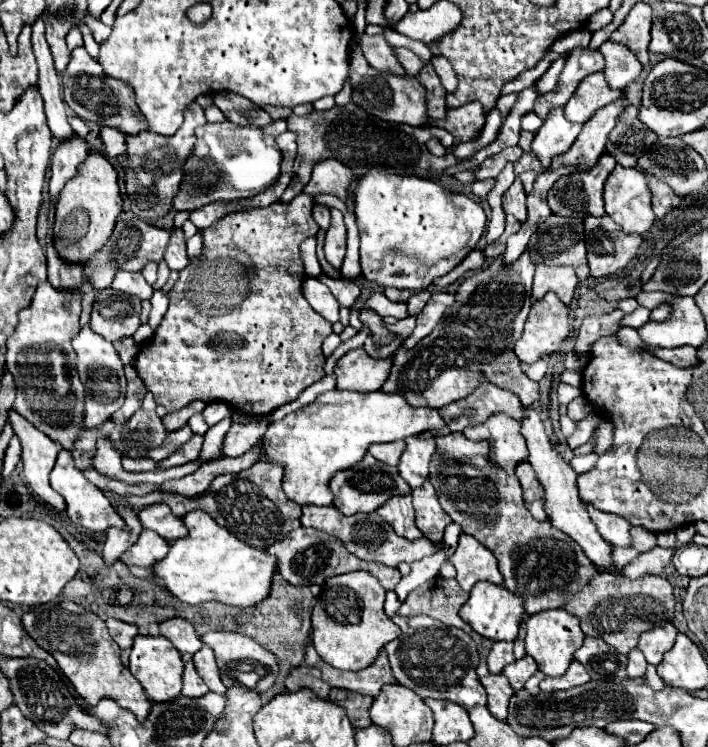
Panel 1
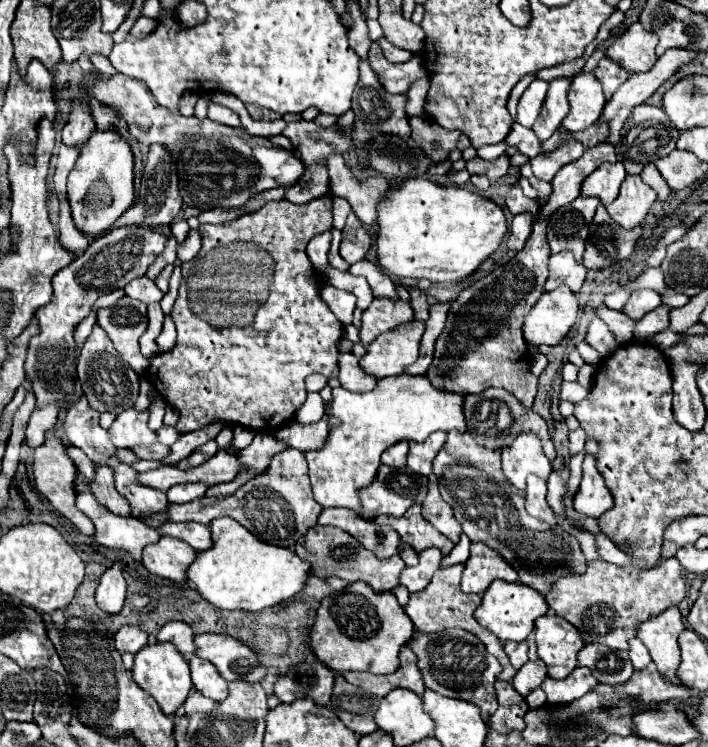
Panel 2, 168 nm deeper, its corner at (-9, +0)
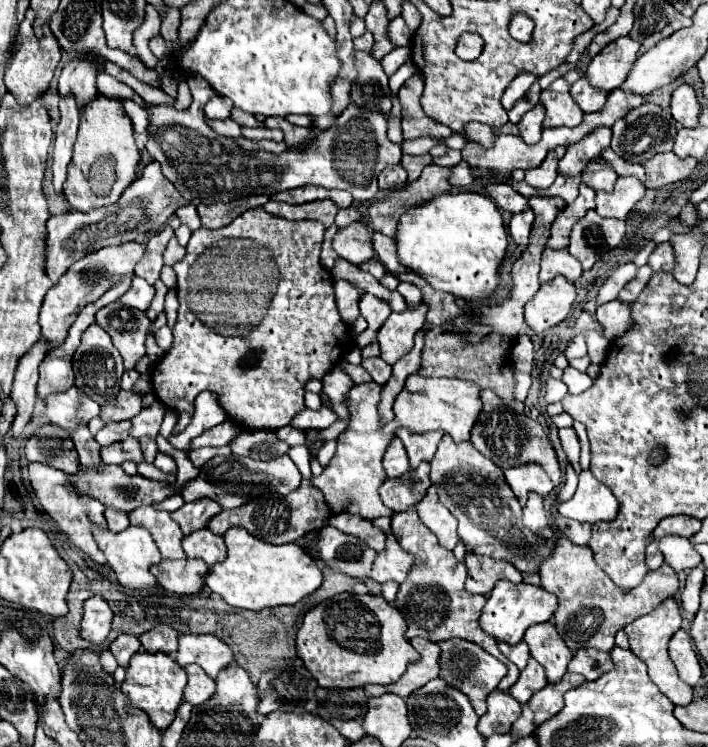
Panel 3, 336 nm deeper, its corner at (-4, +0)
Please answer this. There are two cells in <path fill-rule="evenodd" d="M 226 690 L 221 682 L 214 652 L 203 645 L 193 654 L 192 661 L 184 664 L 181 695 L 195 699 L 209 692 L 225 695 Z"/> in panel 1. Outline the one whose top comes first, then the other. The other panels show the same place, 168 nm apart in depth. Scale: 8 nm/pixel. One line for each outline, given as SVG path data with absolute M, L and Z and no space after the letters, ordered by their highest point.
M203 645L192 657L195 671L203 679L203 683L209 687L210 692L225 695L226 686L221 682L219 668L215 661L214 652L207 645Z
M193 661L184 664L181 695L195 699L209 692L209 687L203 683L199 673L195 671Z

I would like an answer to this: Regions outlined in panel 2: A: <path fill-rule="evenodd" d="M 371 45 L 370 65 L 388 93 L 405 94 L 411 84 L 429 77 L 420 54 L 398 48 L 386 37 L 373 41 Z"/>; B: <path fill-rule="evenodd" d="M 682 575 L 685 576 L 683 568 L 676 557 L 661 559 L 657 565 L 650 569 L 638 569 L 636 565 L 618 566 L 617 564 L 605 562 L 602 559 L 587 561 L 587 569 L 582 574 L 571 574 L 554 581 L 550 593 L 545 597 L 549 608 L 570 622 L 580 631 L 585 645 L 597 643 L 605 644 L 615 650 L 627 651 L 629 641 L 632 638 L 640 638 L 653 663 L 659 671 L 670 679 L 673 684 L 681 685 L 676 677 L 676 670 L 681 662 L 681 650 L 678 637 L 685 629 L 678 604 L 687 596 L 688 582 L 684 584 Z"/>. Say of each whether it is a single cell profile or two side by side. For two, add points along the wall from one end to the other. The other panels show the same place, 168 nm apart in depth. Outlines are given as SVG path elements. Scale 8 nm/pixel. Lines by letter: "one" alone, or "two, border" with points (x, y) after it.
A: two, border (377, 41), (383, 54), (391, 61), (403, 62), (410, 59), (414, 54)
B: two, border (676, 606), (671, 605), (662, 613), (653, 615), (644, 621), (636, 630), (637, 636)

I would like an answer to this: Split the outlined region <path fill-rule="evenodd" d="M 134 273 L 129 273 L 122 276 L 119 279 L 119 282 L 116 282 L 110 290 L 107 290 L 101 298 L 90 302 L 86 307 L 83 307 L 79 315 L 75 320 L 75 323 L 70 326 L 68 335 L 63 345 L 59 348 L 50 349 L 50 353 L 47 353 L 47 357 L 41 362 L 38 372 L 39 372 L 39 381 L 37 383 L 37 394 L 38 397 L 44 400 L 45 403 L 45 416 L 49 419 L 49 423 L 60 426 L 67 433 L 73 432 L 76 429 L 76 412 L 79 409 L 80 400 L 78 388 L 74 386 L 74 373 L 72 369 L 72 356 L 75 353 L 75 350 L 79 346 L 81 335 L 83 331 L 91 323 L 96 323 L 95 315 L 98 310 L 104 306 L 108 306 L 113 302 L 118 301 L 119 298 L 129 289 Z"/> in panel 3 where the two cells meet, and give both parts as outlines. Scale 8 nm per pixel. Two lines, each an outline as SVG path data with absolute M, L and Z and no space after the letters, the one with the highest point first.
M129 273L127 275L122 276L119 279L119 282L116 282L110 290L107 290L101 298L90 302L86 307L83 307L82 311L80 311L79 315L75 320L75 323L70 326L70 330L68 331L68 335L65 341L63 341L63 345L59 346L59 348L50 349L50 353L47 353L47 357L43 359L41 362L38 372L39 372L39 381L37 383L37 394L38 397L44 399L44 397L49 396L51 393L60 393L63 391L67 391L68 388L72 388L74 386L74 373L72 369L72 356L75 353L75 350L79 346L81 335L83 335L83 331L86 330L87 327L91 323L96 323L95 315L98 310L103 308L104 306L108 306L113 302L118 301L119 298L129 289L134 273Z
M73 386L67 391L51 393L43 400L49 423L60 426L67 433L76 429L76 412L80 405L78 388Z

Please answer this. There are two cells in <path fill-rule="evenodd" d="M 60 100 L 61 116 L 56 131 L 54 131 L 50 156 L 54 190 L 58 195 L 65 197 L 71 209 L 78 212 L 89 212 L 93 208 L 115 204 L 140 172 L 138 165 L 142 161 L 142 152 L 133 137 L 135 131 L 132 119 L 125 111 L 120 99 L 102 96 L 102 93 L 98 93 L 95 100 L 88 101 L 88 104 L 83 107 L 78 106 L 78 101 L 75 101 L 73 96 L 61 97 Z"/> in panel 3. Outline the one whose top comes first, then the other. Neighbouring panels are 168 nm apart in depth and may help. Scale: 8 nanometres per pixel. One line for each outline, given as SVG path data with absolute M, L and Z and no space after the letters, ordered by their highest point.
M98 93L95 100L88 101L88 104L80 107L77 141L73 145L71 162L67 167L67 176L63 183L63 197L69 202L71 209L89 212L93 208L115 204L127 187L136 180L140 172L138 165L142 161L142 152L135 142L134 134L132 119L120 99Z
M73 96L61 97L60 100L61 116L51 145L50 170L54 190L58 195L63 196L63 183L67 176L67 167L71 162L73 145L77 141L80 106Z

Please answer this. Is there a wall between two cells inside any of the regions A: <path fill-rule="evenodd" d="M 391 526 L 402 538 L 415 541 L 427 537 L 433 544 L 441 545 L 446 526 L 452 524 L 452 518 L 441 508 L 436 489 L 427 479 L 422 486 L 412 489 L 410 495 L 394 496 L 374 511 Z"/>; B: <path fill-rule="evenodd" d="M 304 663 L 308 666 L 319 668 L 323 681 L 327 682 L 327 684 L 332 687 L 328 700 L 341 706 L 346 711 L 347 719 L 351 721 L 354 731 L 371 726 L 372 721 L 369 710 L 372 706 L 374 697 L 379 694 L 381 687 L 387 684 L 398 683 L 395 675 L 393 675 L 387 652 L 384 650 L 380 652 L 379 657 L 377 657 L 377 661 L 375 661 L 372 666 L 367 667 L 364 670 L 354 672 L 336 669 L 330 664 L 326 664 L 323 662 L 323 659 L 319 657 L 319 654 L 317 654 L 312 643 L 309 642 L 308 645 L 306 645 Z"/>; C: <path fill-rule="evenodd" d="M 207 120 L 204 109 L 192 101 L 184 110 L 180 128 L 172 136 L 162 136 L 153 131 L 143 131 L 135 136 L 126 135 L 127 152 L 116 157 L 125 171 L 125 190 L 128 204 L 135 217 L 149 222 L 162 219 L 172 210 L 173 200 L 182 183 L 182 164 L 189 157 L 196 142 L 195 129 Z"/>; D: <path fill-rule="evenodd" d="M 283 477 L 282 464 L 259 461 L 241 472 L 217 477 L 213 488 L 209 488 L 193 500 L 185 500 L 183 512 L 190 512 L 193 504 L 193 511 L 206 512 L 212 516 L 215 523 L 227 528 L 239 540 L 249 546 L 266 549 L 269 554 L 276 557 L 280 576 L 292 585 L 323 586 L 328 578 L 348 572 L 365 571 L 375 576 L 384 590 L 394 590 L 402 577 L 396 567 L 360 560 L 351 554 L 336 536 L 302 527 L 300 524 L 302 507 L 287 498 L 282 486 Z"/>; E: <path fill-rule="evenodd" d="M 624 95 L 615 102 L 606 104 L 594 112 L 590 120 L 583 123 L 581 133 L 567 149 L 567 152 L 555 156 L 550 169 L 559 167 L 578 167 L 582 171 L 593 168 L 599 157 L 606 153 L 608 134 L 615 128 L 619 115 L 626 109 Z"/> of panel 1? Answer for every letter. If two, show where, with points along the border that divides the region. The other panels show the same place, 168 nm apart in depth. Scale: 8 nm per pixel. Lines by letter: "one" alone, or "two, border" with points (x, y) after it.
A: two, border (410, 495), (415, 515), (415, 525), (424, 536)
B: two, border (332, 687), (349, 689), (373, 697)
C: one
D: two, border (301, 527), (294, 528), (280, 540), (265, 548)
E: one

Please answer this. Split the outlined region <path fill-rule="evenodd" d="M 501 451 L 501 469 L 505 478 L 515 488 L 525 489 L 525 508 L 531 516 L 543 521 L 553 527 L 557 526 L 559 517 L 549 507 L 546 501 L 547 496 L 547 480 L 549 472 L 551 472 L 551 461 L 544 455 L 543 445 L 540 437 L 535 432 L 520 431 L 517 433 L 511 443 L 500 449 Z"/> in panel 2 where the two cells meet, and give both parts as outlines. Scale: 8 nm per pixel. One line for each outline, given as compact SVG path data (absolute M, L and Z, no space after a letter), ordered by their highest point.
M520 431L500 451L501 469L515 488L527 488L529 475L547 480L551 472L551 461L544 455L540 437L535 432Z
M536 475L527 476L527 488L525 488L525 508L531 516L553 527L557 526L559 517L549 507L546 501L547 485L544 480Z

